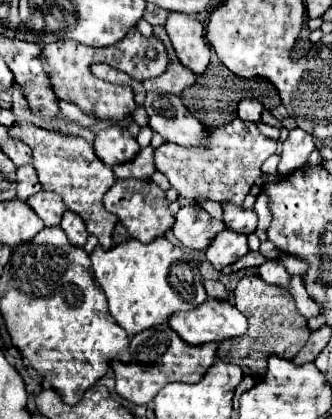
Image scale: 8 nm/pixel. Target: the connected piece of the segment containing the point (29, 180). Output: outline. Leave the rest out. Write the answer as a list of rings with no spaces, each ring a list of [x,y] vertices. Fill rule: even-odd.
[[[26,164],[26,166],[18,168],[16,184],[18,184],[18,190],[16,190],[18,200],[28,200],[32,194],[42,190],[42,184],[38,182],[38,176],[36,176],[36,170],[34,170],[32,164]]]

